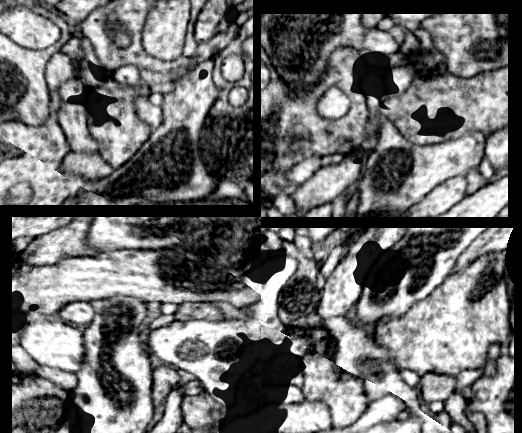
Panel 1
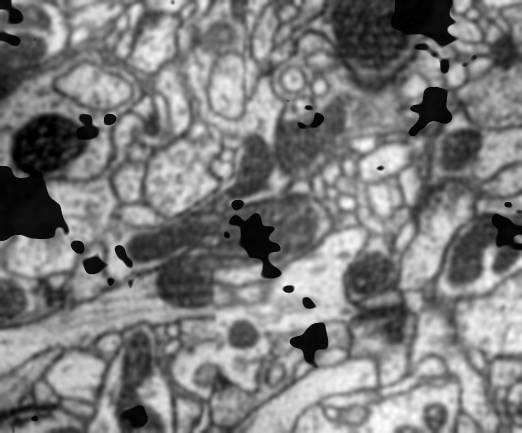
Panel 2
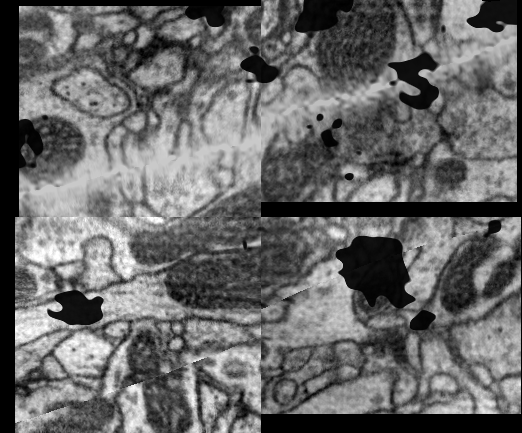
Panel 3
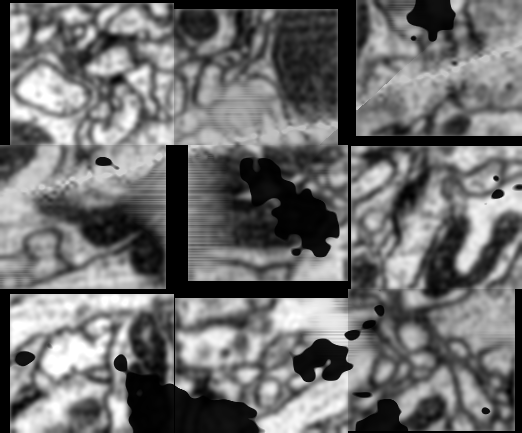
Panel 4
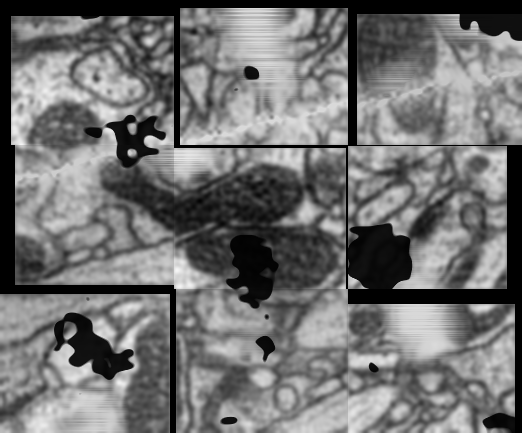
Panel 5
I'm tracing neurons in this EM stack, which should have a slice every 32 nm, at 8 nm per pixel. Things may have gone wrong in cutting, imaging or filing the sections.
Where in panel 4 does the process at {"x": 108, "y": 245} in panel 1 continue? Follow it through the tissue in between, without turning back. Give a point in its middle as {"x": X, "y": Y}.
{"x": 233, "y": 167}

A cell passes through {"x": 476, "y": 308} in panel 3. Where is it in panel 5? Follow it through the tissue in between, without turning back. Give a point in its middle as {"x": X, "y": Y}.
{"x": 491, "y": 277}

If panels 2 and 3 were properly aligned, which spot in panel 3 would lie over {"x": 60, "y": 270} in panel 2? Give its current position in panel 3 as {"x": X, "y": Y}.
{"x": 71, "y": 259}

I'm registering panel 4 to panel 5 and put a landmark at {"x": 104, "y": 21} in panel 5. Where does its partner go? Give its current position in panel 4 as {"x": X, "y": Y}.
{"x": 35, "y": 33}

